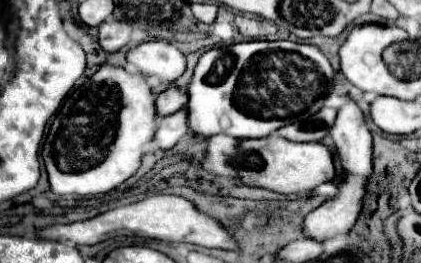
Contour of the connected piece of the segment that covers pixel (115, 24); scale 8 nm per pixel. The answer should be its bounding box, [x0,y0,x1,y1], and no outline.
[99,20,131,52]

